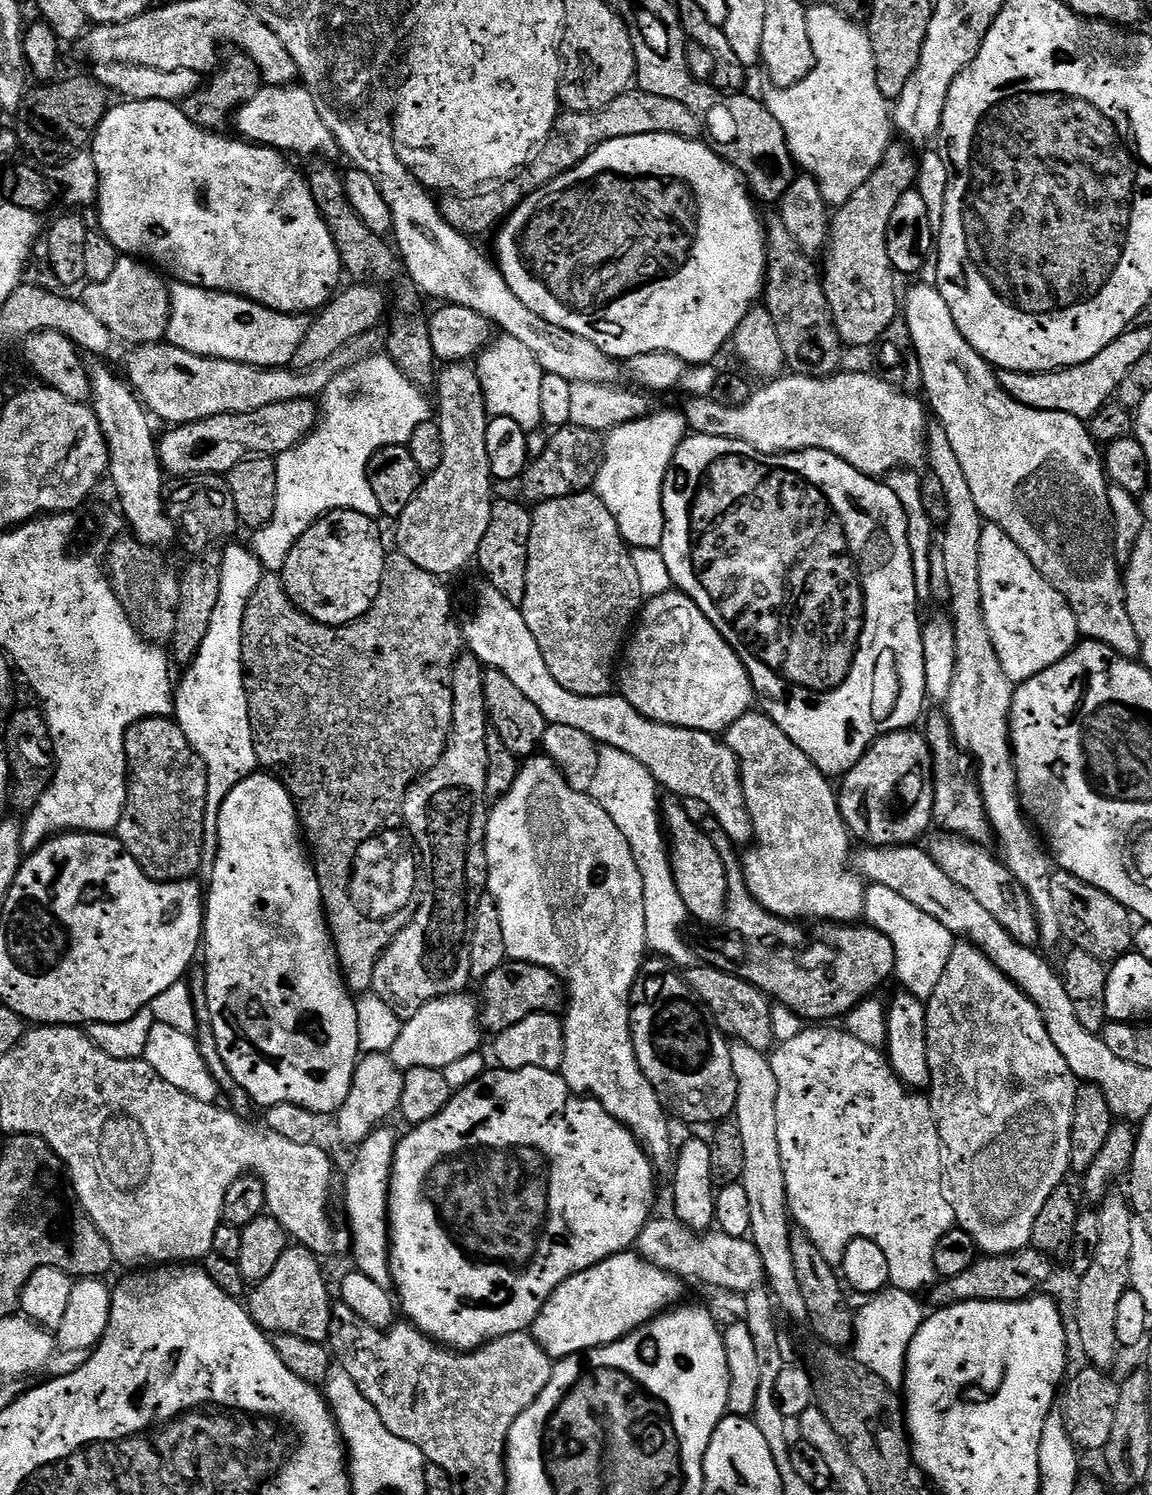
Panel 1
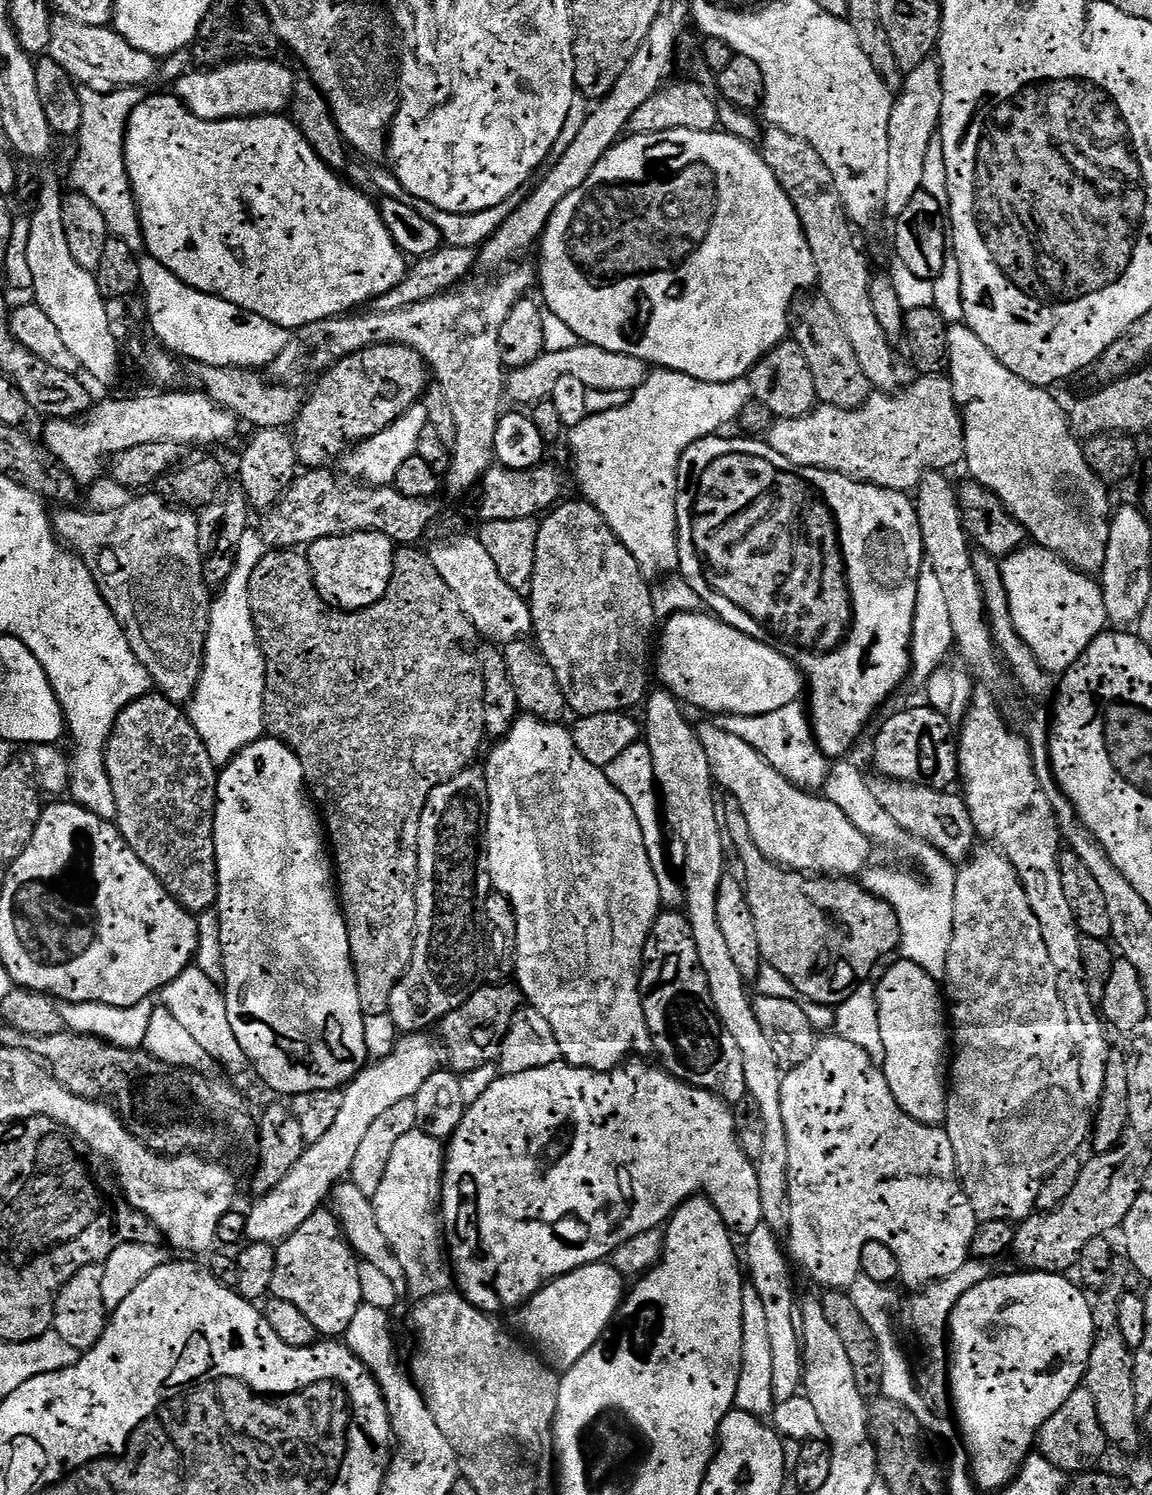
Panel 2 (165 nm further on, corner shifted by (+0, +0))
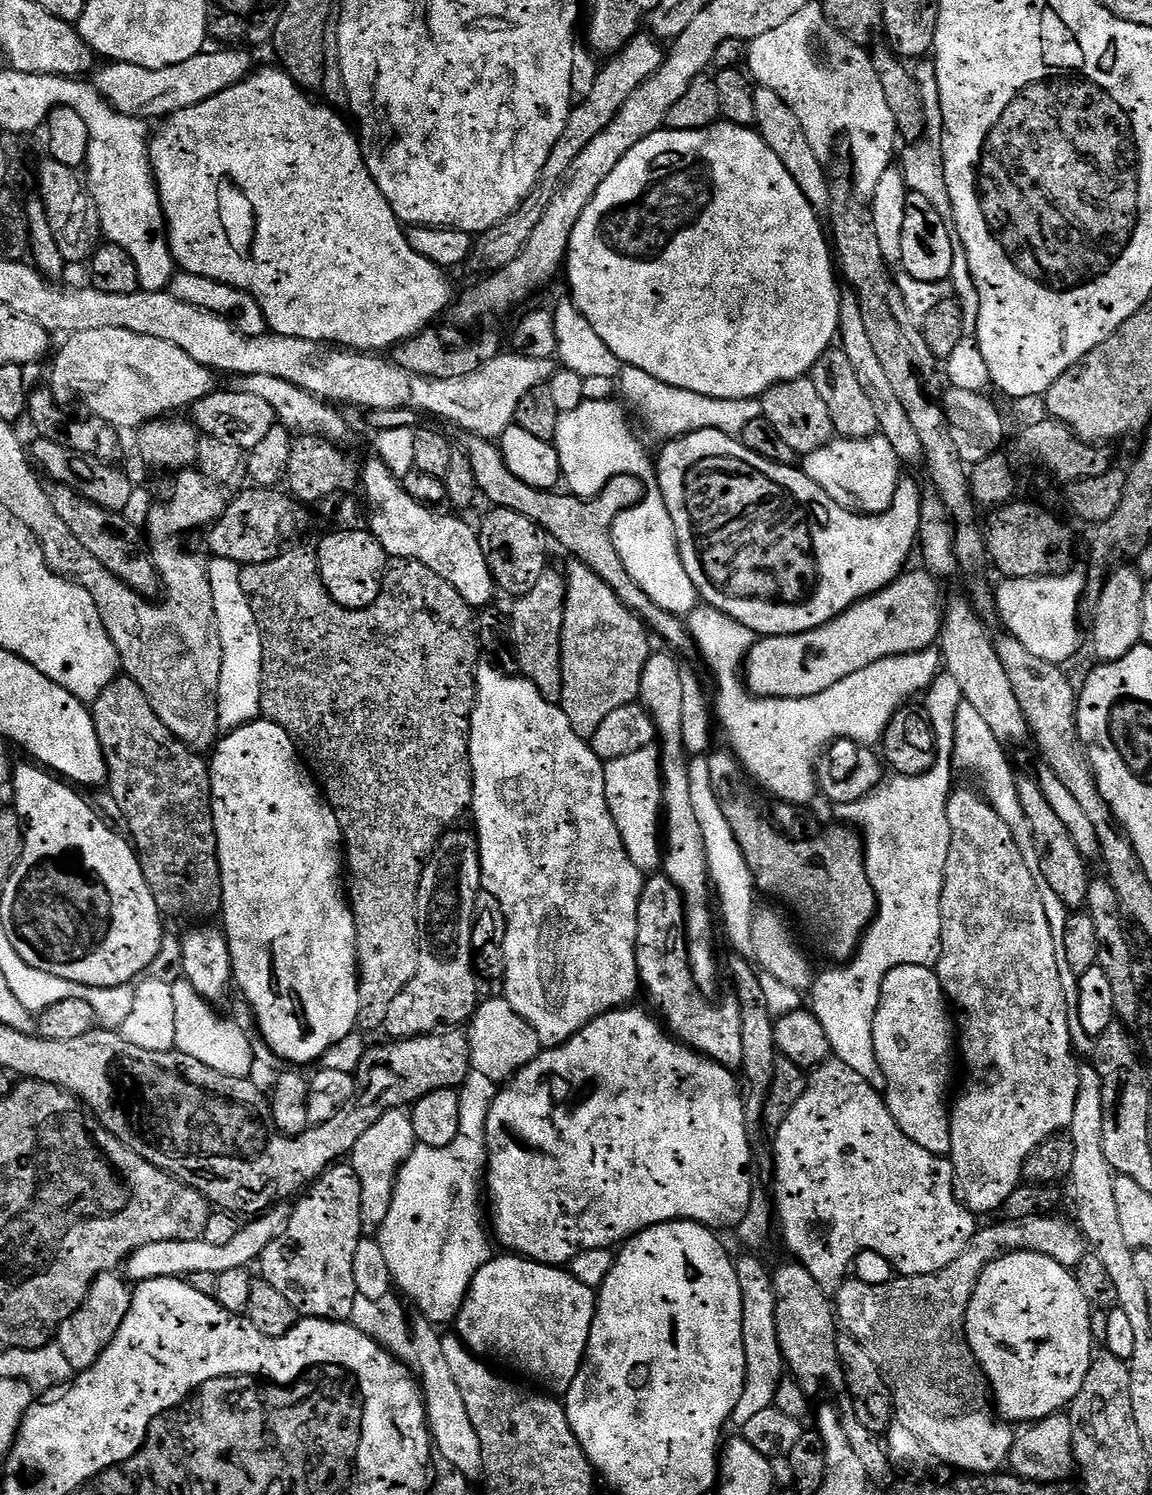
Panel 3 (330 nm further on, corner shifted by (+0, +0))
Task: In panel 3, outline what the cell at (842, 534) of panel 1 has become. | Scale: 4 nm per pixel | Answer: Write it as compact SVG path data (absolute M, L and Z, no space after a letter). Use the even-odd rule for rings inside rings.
M711 428L710 430L698 430L692 432L688 436L678 436L667 441L668 444L660 452L660 457L657 455L654 460L654 467L656 470L656 485L660 487L660 493L662 498L666 502L666 510L670 510L670 522L674 522L674 534L676 535L676 541L678 542L678 550L680 551L680 557L682 558L682 566L686 566L686 574L690 574L690 582L694 582L699 599L703 601L707 607L716 608L722 612L722 614L729 615L730 618L736 619L742 624L742 626L749 627L750 630L756 633L757 637L763 638L766 636L793 636L794 634L802 634L803 632L809 632L815 628L821 628L823 624L828 624L835 616L841 616L850 606L854 606L859 600L865 600L867 596L872 596L875 592L882 591L886 586L890 586L898 579L905 571L906 565L904 563L908 560L908 555L911 554L912 548L917 547L917 540L919 538L919 510L920 501L922 497L922 489L915 484L914 481L908 480L908 478L901 479L900 484L896 487L896 493L894 494L894 502L890 505L885 512L879 512L877 516L869 516L867 514L861 514L858 512L851 512L846 510L842 506L838 506L838 502L834 502L834 498L830 498L830 494L826 494L826 490L822 490L822 486L818 486L812 481L803 470L796 466L782 466L781 464L775 464L770 462L766 458L758 458L758 454L754 454L750 450L746 450L746 446L742 446L739 439L722 434L718 430Z

